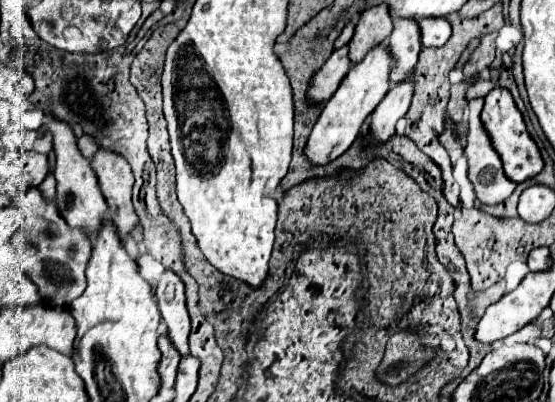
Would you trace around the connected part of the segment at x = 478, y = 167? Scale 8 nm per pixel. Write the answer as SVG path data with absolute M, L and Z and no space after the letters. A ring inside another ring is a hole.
M471 99L469 101L469 127L467 127L467 143L463 147L463 155L467 157L469 161L469 171L467 171L467 177L469 181L473 183L473 189L475 189L475 195L477 199L483 203L483 205L497 205L497 203L503 203L513 191L515 191L515 183L511 183L505 175L503 175L503 169L501 169L501 163L499 163L499 155L495 153L495 149L491 147L491 141L487 139L487 133L483 131L483 125L481 125L481 107L483 107L483 99Z

